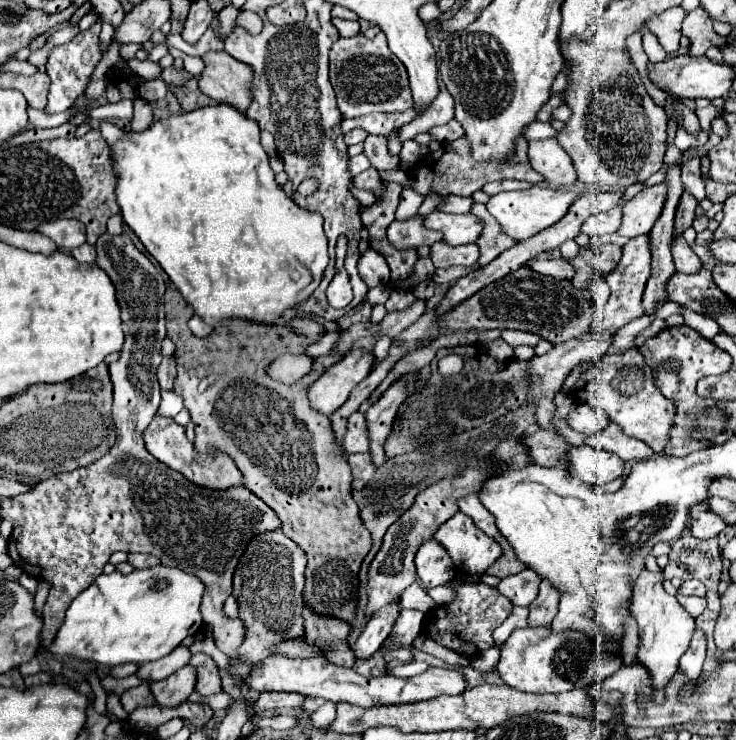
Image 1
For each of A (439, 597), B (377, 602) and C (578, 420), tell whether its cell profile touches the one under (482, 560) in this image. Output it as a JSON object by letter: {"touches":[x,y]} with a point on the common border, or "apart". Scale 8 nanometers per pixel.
{"A":"apart","B":{"touches":[444,522]},"C":"apart"}

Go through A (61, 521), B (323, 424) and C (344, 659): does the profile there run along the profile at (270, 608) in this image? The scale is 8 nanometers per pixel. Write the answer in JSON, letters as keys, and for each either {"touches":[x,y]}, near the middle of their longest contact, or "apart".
{"A":{"touches":[243,552]},"B":{"touches":[305,564]},"C":{"touches":[306,635]}}

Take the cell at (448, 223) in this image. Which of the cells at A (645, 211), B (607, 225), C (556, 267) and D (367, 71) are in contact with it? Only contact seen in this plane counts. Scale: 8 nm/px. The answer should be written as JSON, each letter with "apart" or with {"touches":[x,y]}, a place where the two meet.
{"A":"apart","B":"apart","C":"apart","D":"apart"}

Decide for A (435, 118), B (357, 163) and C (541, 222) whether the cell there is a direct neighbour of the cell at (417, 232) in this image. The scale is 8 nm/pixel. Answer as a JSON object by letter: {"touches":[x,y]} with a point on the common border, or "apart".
{"A":"apart","B":"apart","C":"apart"}

